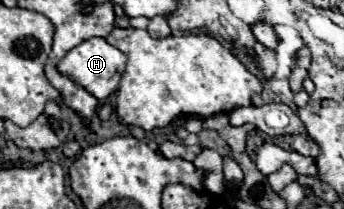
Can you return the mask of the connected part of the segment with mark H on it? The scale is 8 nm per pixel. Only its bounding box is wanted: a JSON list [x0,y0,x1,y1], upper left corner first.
[56,38,126,100]

